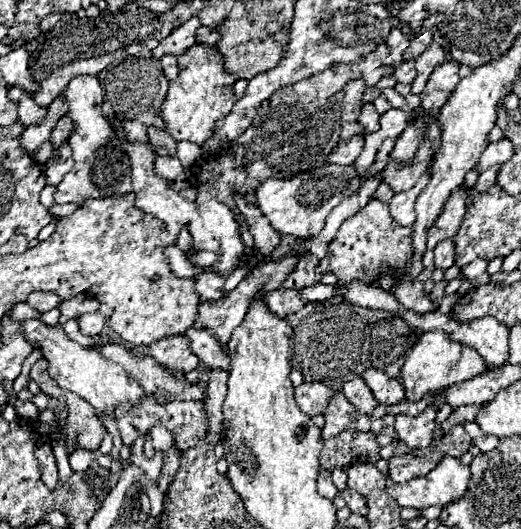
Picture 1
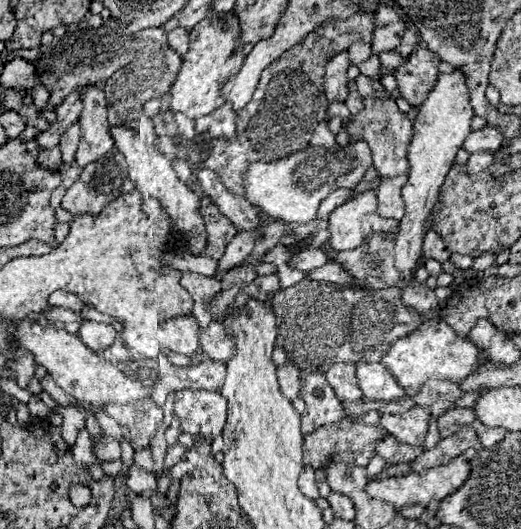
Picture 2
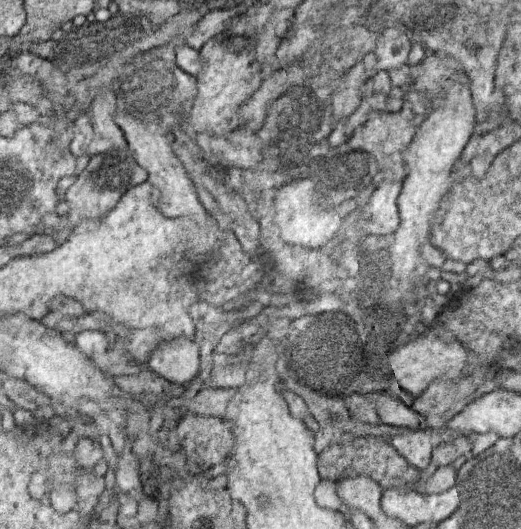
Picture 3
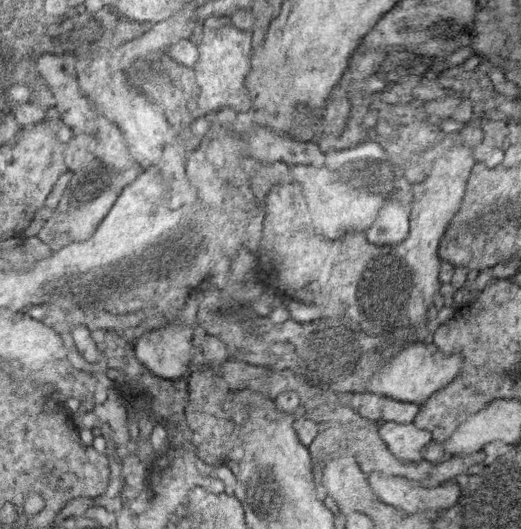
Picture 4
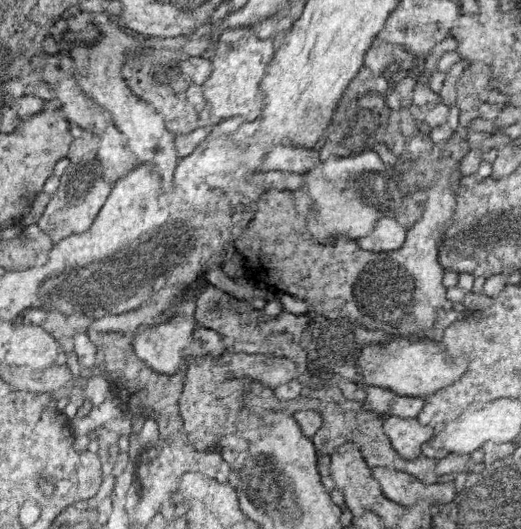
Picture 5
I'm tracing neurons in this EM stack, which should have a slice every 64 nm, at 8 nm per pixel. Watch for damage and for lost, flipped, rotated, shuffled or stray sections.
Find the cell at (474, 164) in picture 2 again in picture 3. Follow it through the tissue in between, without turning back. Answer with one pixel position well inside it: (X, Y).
(482, 162)

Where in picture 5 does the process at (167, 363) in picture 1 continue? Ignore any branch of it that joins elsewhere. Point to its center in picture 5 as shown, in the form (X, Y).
(161, 347)

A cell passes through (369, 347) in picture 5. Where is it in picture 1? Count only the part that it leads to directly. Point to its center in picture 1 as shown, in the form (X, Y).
(433, 363)

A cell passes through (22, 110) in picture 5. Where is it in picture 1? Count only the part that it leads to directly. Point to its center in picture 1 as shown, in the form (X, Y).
(6, 114)

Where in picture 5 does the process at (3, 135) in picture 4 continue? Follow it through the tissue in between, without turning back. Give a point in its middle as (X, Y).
(11, 120)

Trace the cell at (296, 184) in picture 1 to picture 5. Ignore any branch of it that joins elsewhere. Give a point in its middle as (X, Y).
(350, 196)

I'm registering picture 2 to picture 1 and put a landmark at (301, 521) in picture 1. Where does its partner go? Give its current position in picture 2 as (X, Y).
(283, 516)

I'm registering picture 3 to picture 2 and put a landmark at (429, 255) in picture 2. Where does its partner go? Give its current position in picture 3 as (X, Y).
(425, 263)

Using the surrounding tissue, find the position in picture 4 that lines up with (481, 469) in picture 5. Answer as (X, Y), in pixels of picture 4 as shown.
(486, 472)

